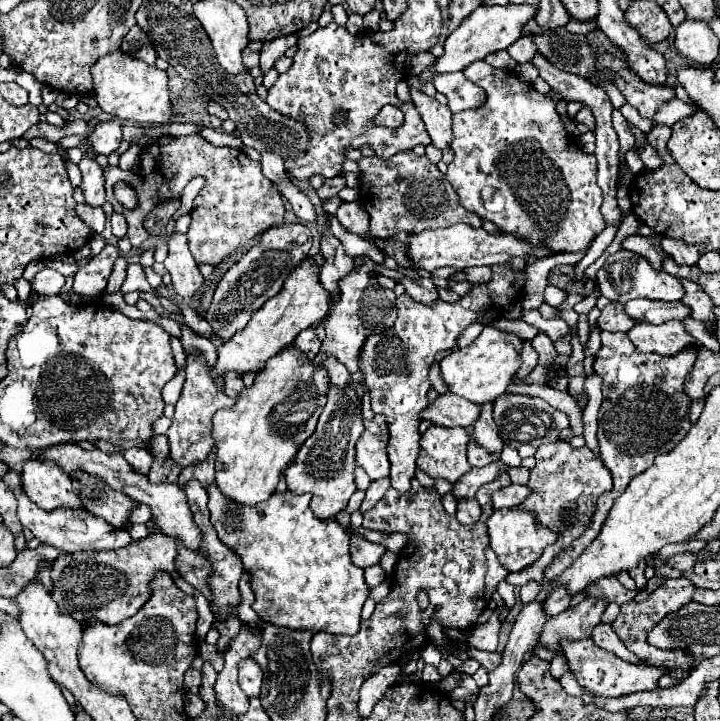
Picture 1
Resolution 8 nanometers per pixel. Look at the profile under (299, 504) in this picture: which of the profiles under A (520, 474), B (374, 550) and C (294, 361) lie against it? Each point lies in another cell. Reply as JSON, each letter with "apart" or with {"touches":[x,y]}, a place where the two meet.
{"A":"apart","B":{"touches":[351,555]},"C":{"touches":[237,502]}}

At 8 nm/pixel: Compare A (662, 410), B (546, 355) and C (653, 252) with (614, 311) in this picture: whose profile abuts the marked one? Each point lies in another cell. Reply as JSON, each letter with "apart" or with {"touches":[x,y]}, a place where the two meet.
{"A":{"touches":[613,332]},"B":"apart","C":"apart"}

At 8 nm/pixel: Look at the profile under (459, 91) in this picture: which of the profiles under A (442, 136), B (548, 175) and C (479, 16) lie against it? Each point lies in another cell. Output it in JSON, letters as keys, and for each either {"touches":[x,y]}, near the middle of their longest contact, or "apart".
{"A":{"touches":[449,108]},"B":{"touches":[477,86]},"C":{"touches":[447,72]}}

